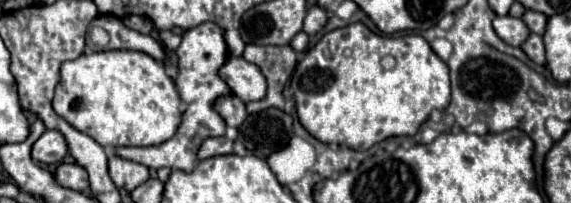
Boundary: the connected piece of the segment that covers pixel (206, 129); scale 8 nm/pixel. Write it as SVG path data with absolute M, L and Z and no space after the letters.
M208 21L208 23L202 23L194 29L188 29L182 35L182 43L176 49L176 57L178 57L176 87L178 87L178 93L180 93L182 101L186 103L186 111L182 115L182 125L178 127L178 133L172 139L168 139L160 145L152 145L152 147L118 147L116 153L124 159L142 163L142 165L152 167L152 169L170 167L170 169L180 169L180 171L190 173L198 163L196 155L198 155L198 149L200 149L202 141L208 139L208 137L220 137L220 135L226 133L224 119L214 111L214 101L232 93L232 89L226 85L226 81L218 75L220 67L230 57L228 45L224 41L222 27Z

